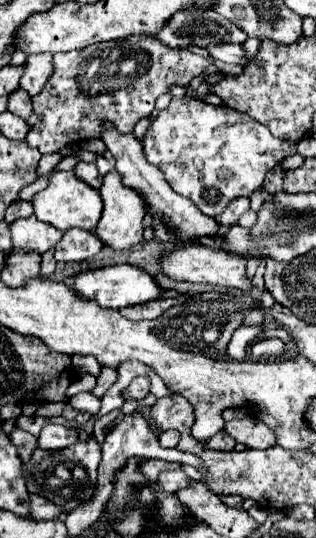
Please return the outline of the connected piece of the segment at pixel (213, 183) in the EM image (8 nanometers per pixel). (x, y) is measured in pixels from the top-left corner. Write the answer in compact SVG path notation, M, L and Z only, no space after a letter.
M173 96L169 108L159 112L143 138L147 162L165 174L167 184L177 194L189 198L211 218L219 218L231 200L261 188L265 174L289 156L291 148L297 144L275 138L267 126L257 124L251 116L187 96Z

